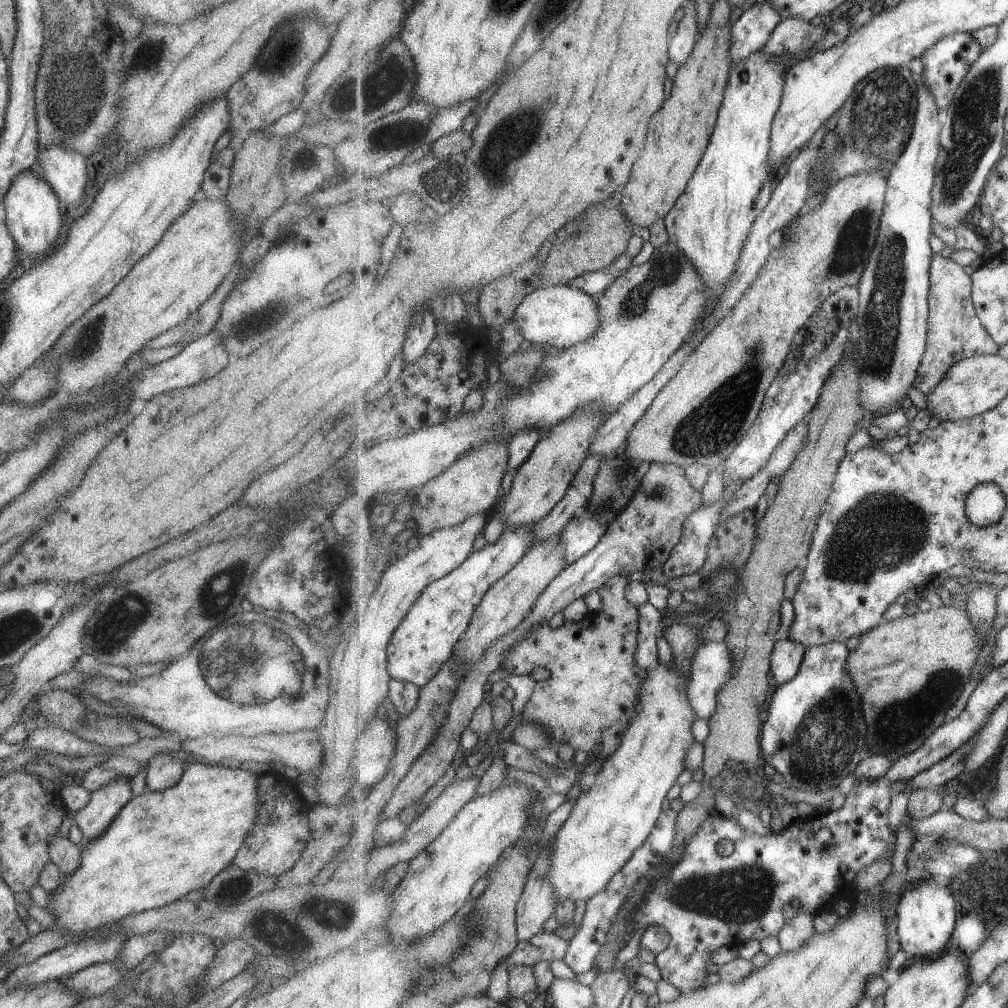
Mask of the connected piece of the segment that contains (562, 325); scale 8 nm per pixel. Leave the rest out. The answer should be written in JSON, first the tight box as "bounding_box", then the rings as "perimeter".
{"bounding_box":[514,284,601,349],"perimeter":[[[573,284],[539,287],[523,298],[517,306],[514,320],[527,342],[543,344],[553,349],[569,348],[597,334],[601,318],[599,318],[600,296],[589,294]]]}

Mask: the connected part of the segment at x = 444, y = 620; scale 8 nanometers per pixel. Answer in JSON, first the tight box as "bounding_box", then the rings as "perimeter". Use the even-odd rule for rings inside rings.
{"bounding_box":[388,522,535,688],"perimeter":[[[535,522],[519,526],[517,530],[504,530],[500,538],[494,544],[487,544],[479,550],[470,554],[459,568],[455,568],[447,576],[432,582],[421,593],[418,601],[412,606],[412,610],[405,617],[405,620],[397,627],[388,646],[388,671],[392,678],[417,684],[420,688],[425,688],[435,676],[443,670],[443,666],[449,662],[454,653],[455,645],[458,644],[463,633],[469,628],[473,620],[475,610],[482,604],[483,598],[490,592],[505,574],[511,572],[523,560],[527,550],[535,544]]]}

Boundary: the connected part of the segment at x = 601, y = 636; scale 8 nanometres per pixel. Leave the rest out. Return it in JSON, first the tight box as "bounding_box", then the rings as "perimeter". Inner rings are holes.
{"bounding_box":[503,576,649,775],"perimeter":[[[614,576],[613,578],[609,578],[607,582],[601,586],[601,594],[603,594],[603,602],[605,602],[605,606],[603,606],[603,614],[600,612],[591,613],[587,612],[583,617],[582,621],[564,621],[561,626],[555,628],[551,628],[549,623],[541,624],[535,632],[531,632],[527,638],[525,638],[525,642],[519,642],[519,644],[515,644],[515,646],[511,646],[511,650],[507,652],[507,656],[505,656],[505,662],[503,662],[503,669],[507,670],[507,672],[511,672],[513,675],[526,675],[533,668],[539,668],[539,666],[545,666],[545,669],[549,671],[549,676],[545,680],[539,680],[537,682],[537,688],[535,688],[535,692],[531,695],[529,699],[529,704],[525,707],[525,712],[523,714],[523,718],[525,722],[539,722],[539,724],[543,724],[543,728],[551,734],[551,747],[553,749],[557,748],[557,746],[570,745],[575,750],[581,749],[585,752],[594,751],[597,749],[597,746],[600,745],[599,752],[594,756],[593,762],[597,761],[597,770],[593,772],[593,774],[597,775],[597,772],[605,766],[605,762],[607,762],[607,758],[611,758],[617,750],[619,750],[619,746],[621,746],[621,742],[623,742],[623,734],[625,734],[625,730],[627,730],[627,726],[631,724],[631,718],[639,712],[639,685],[641,681],[645,678],[649,678],[649,671],[643,670],[643,668],[639,668],[637,664],[637,648],[638,648],[638,631],[640,630],[639,620],[641,620],[641,615],[639,614],[638,607],[634,604],[631,604],[626,597],[626,585],[629,584],[629,581],[624,576]]]}

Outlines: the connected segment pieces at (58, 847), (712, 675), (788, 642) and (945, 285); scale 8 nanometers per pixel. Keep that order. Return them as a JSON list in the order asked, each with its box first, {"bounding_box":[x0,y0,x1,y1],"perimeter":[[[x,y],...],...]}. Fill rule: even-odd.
[{"bounding_box":[47,833,81,878],"perimeter":[[[60,833],[49,838],[49,842],[47,842],[47,854],[49,854],[50,861],[57,866],[64,878],[71,876],[73,870],[77,870],[79,858],[81,858],[80,847],[73,844],[67,838],[67,835]]]},{"bounding_box":[687,639,735,720],"perimeter":[[[725,639],[699,645],[693,654],[691,682],[687,690],[698,718],[707,720],[715,714],[719,690],[731,676],[735,676],[733,668],[733,656]]]},{"bounding_box":[771,636,807,685],"perimeter":[[[789,636],[775,642],[771,652],[771,675],[775,685],[785,684],[799,674],[807,649]]]},{"bounding_box":[914,253,1002,396],"perimeter":[[[935,253],[931,263],[930,282],[927,348],[914,382],[914,388],[926,396],[942,384],[942,379],[959,361],[981,355],[994,355],[1002,348],[978,317],[973,302],[972,275],[967,274],[963,266],[949,257]]]}]

